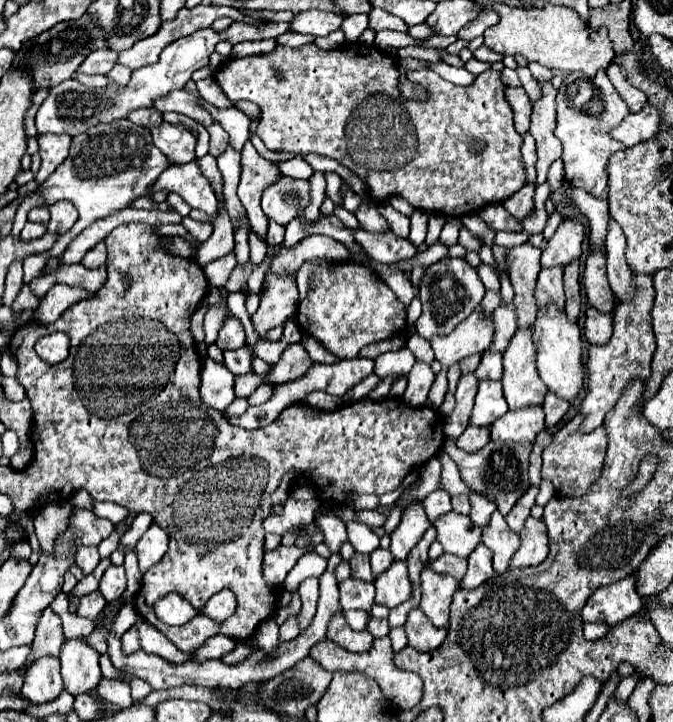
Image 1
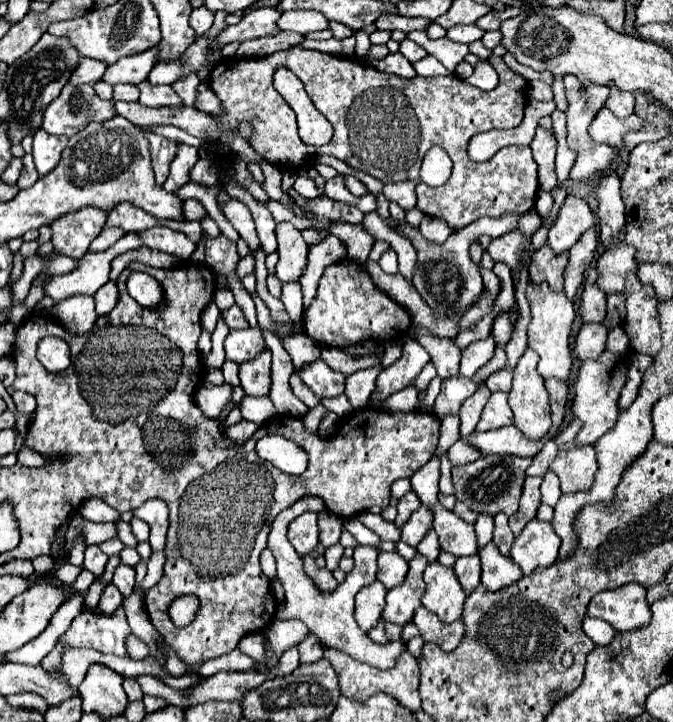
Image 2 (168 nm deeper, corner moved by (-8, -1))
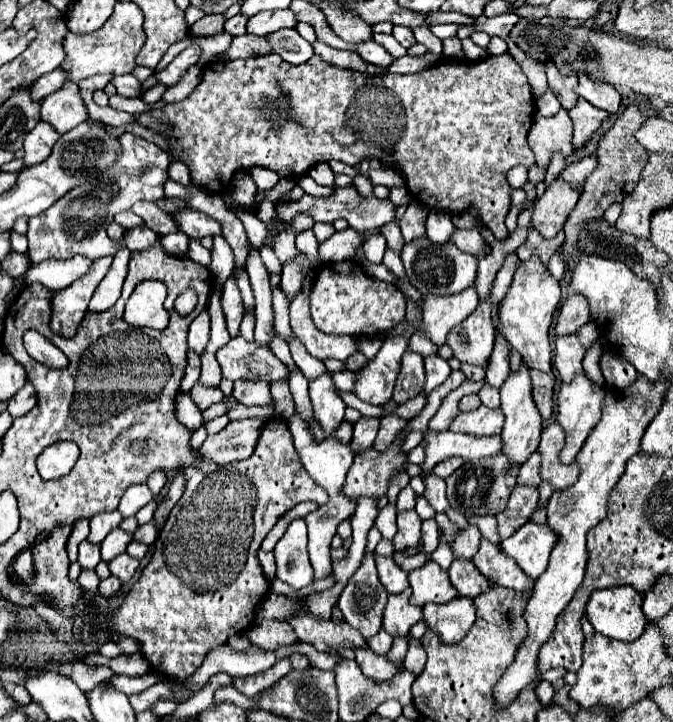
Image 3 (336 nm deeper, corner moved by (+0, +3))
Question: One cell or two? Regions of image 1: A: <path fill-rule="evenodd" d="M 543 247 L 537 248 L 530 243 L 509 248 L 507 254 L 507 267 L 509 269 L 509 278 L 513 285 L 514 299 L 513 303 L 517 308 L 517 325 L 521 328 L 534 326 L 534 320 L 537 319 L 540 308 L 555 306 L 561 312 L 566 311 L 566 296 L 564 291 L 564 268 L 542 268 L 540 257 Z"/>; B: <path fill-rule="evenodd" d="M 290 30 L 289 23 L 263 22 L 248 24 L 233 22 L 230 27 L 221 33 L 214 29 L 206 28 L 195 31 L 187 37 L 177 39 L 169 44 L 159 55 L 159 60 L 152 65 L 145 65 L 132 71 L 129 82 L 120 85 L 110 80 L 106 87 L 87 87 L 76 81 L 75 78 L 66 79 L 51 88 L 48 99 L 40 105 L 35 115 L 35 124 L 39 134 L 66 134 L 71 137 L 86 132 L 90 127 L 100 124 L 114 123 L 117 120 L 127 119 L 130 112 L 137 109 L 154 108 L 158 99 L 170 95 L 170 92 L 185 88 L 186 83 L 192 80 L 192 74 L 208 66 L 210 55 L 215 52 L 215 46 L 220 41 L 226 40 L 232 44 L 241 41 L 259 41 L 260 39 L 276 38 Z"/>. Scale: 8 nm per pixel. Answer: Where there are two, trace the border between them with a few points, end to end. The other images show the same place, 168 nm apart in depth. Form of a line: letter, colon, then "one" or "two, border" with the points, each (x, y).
A: two, border (542, 268), (537, 273), (536, 284), (533, 287), (535, 300), (540, 307)
B: one

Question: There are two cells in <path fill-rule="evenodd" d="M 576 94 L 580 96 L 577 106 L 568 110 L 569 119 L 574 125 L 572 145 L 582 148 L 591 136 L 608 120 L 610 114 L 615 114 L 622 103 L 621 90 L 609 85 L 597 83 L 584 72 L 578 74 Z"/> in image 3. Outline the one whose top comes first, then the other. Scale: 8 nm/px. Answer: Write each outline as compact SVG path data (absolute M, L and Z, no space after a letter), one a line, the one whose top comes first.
M584 72L578 74L578 85L575 92L580 98L587 100L596 108L610 112L610 114L615 114L622 103L623 92L621 90L597 83L597 80L590 79Z
M580 98L577 106L568 110L569 119L574 125L572 132L572 145L582 148L590 140L591 136L601 128L603 122L608 120L610 112L596 108L587 100Z

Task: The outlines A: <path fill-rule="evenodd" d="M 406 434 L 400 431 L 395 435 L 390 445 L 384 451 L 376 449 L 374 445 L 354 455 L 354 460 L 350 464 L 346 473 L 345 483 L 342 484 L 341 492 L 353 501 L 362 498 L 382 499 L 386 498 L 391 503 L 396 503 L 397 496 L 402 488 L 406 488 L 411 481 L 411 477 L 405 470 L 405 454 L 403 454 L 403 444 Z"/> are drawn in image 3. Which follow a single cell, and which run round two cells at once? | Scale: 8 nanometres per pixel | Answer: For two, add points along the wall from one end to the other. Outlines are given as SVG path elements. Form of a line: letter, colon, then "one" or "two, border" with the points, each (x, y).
A: two, border (405, 470), (397, 471), (388, 480), (385, 497)

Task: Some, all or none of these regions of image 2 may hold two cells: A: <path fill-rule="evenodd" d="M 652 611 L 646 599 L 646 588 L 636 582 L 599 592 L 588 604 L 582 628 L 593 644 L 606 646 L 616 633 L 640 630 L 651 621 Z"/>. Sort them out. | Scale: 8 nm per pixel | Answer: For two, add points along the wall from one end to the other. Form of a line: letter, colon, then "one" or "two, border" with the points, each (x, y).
A: two, border (586, 617), (603, 619), (616, 632)

